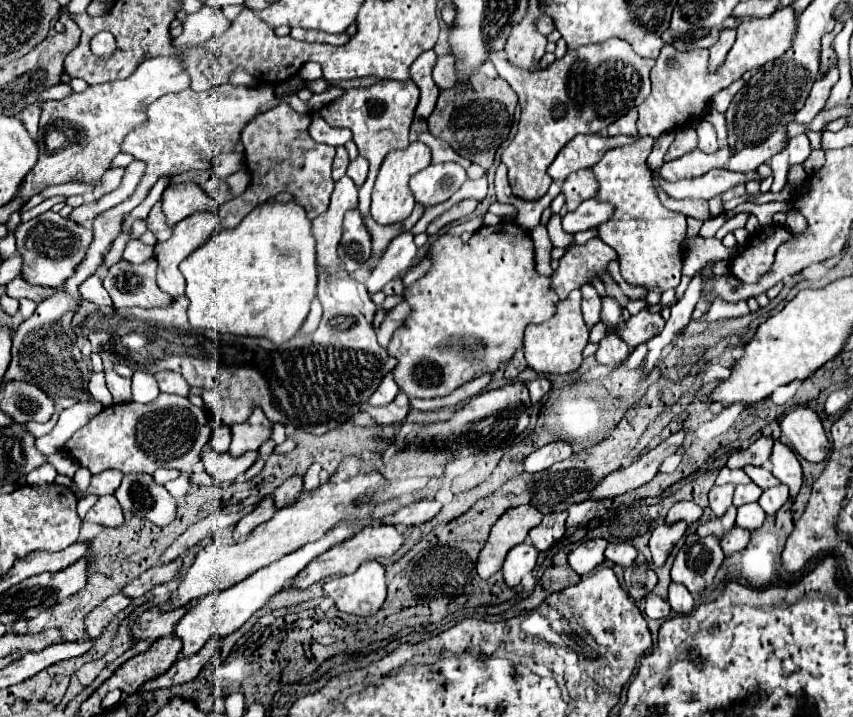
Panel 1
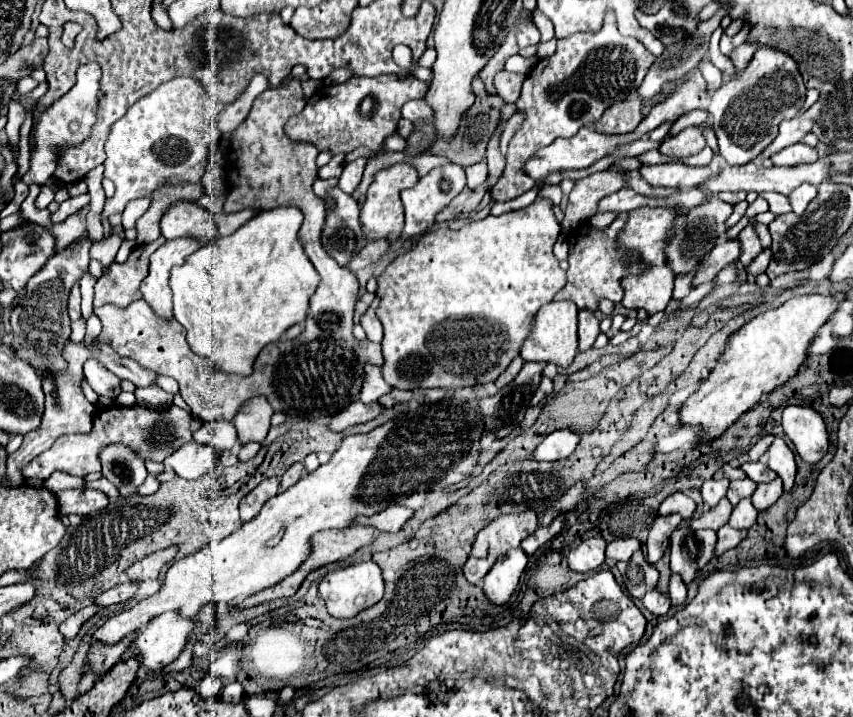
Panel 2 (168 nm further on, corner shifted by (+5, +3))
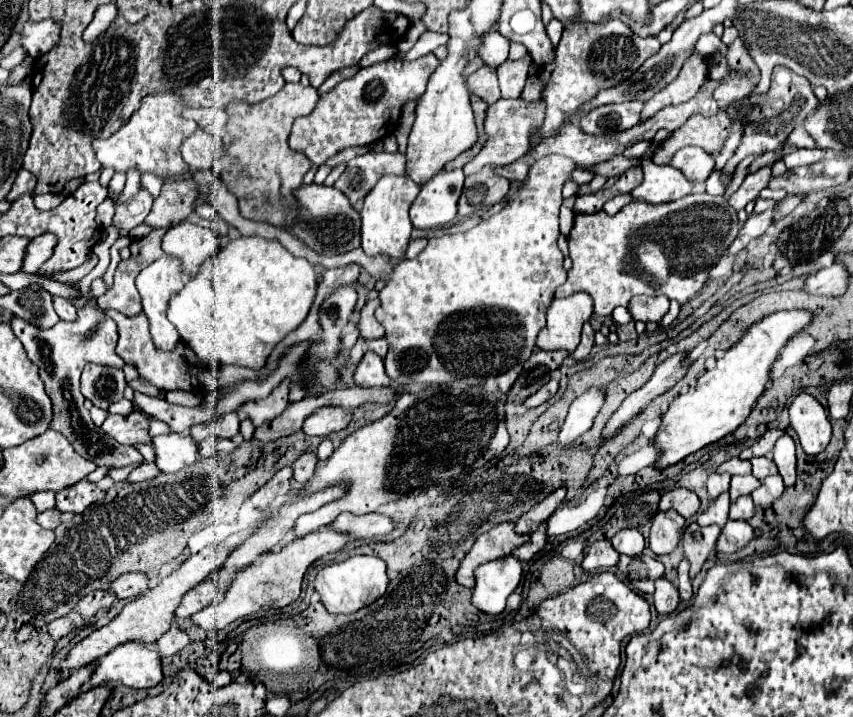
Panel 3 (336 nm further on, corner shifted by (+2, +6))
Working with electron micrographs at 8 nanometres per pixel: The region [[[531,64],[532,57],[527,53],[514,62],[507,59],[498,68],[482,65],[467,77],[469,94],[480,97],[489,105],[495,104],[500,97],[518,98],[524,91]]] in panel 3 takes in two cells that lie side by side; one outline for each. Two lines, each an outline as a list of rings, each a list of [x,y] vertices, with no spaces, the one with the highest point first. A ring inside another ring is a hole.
[[[529,53],[522,56],[519,60],[512,61],[507,59],[503,64],[498,65],[497,77],[501,90],[501,98],[518,98],[529,77],[529,67],[533,64]]]
[[[482,65],[479,70],[467,77],[469,94],[480,97],[486,104],[495,104],[501,97],[497,70],[488,65]]]

